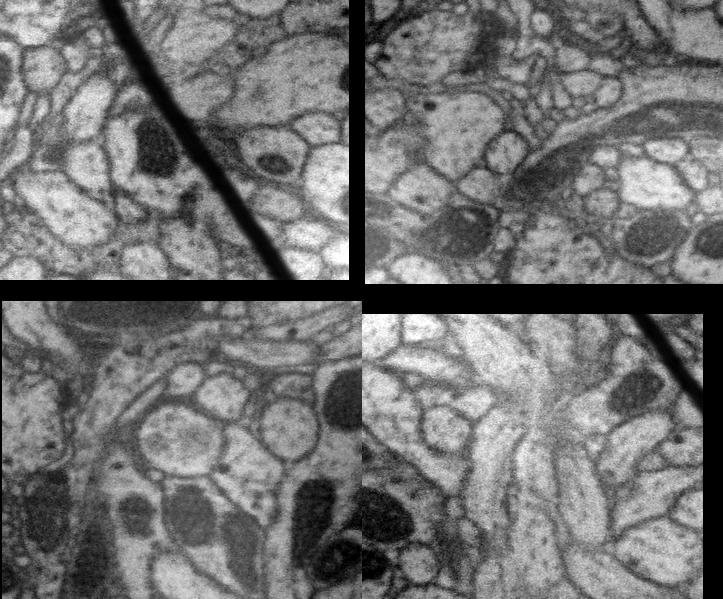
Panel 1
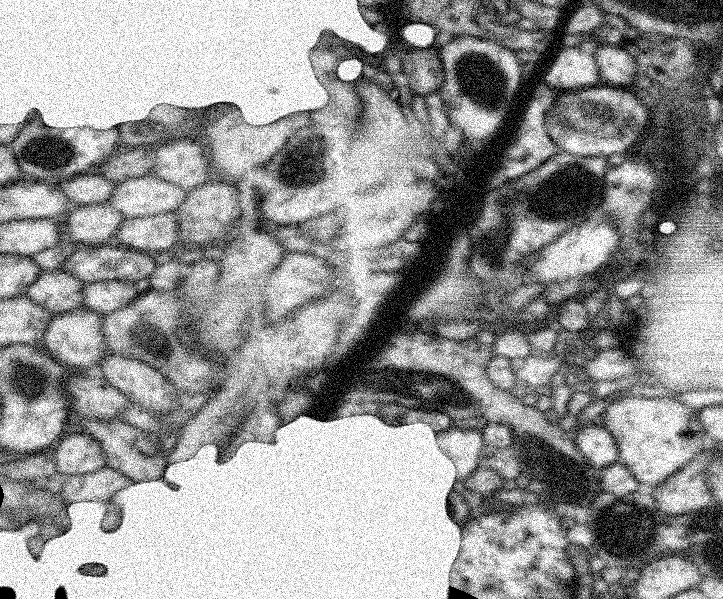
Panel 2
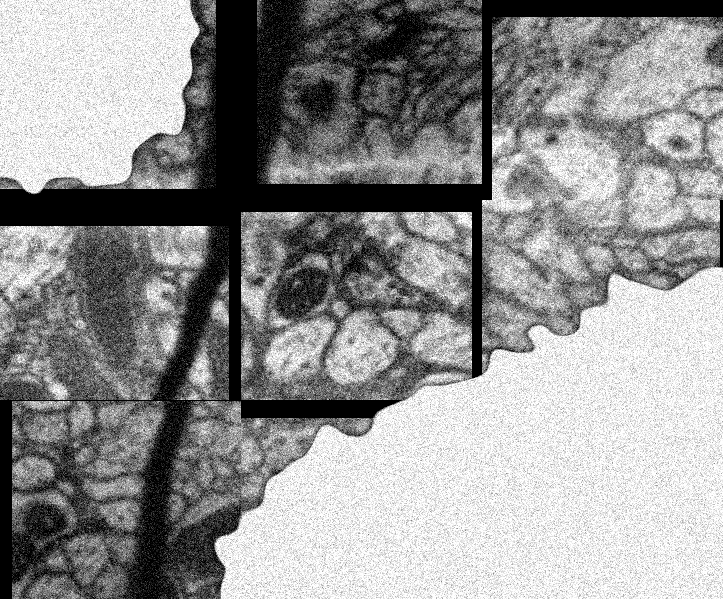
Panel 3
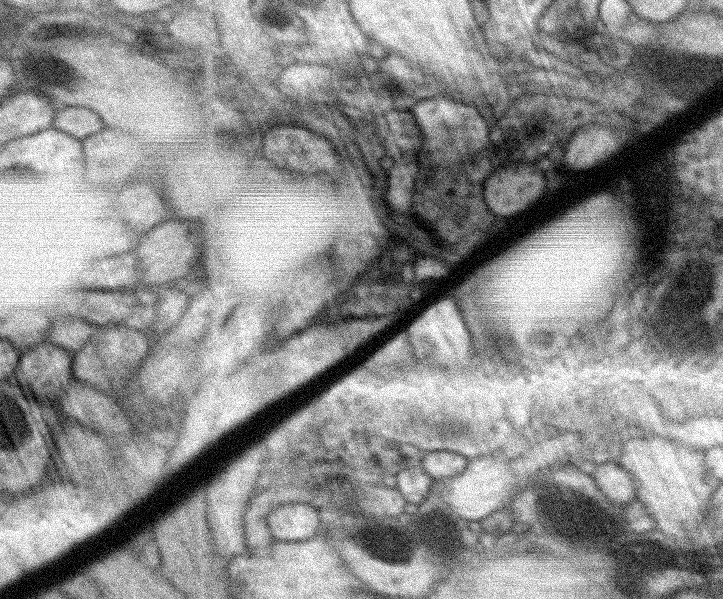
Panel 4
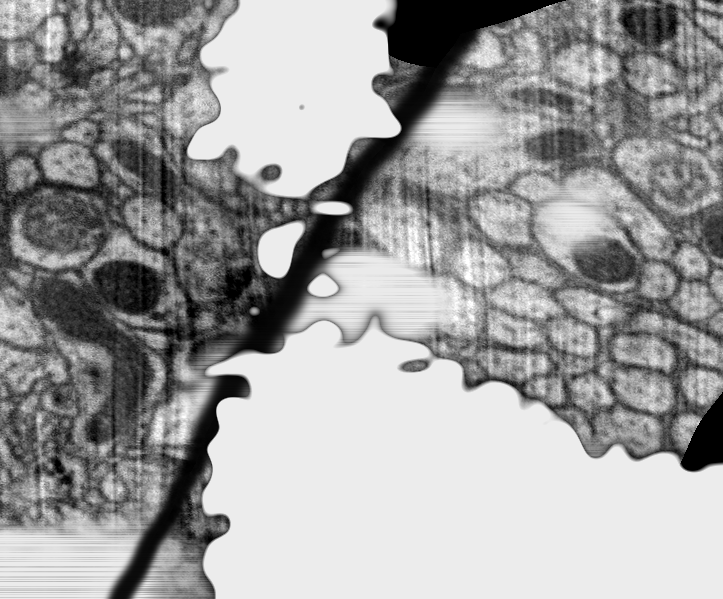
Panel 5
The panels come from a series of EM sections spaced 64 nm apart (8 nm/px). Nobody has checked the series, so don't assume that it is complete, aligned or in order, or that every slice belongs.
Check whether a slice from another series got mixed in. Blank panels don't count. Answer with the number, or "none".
none

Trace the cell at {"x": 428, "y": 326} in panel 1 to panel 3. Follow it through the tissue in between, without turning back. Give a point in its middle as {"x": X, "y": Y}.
{"x": 402, "y": 321}

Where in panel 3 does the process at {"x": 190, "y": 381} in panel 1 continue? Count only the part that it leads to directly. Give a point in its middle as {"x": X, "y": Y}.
{"x": 173, "y": 149}

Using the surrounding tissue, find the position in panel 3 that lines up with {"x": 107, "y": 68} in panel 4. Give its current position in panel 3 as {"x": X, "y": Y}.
{"x": 667, "y": 54}

